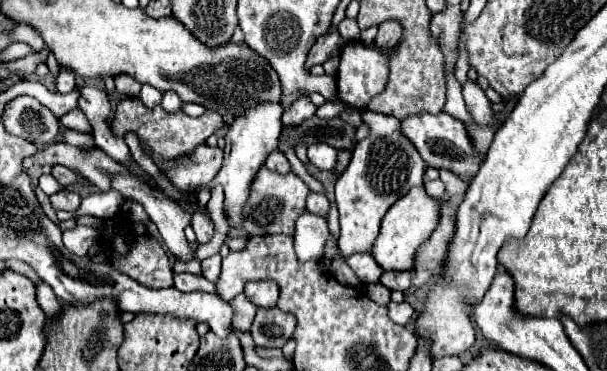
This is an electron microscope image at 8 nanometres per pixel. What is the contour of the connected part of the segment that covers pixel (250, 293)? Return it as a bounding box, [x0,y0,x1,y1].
[245,280,279,308]

